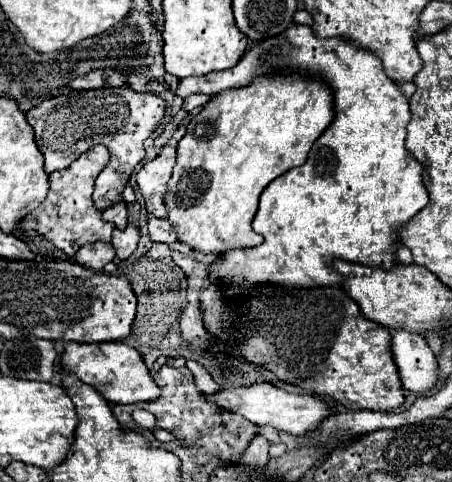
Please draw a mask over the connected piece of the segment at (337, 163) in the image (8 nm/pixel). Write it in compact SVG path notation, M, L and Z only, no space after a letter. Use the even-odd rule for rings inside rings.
M294 23L276 37L268 37L256 43L250 41L246 53L232 69L180 79L176 95L188 97L192 93L206 93L214 97L226 89L244 87L256 77L290 73L320 77L320 81L330 87L334 99L334 121L314 141L304 165L276 177L262 191L260 207L254 217L254 229L264 237L264 243L254 249L226 251L222 261L212 265L210 275L222 279L224 285L228 285L228 297L250 295L256 283L280 283L288 287L336 285L342 281L342 277L332 271L334 257L364 265L392 267L396 263L394 245L398 239L398 227L412 219L428 203L428 191L422 183L422 165L404 145L406 123L410 119L408 99L402 95L400 87L384 75L380 59L372 51L358 47L354 41L342 37L320 39L312 27Z

